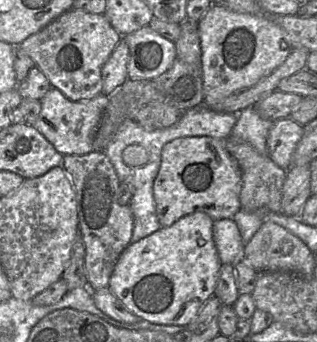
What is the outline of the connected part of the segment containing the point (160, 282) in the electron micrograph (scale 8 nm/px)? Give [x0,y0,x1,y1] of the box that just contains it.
[109,212,222,326]

